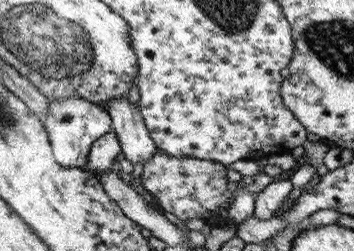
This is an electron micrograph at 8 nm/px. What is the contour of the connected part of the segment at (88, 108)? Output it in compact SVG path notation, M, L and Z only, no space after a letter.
M66 98L63 100L47 100L47 114L44 125L54 149L58 163L66 167L84 167L94 143L113 129L113 118L101 106L85 100L85 98Z

